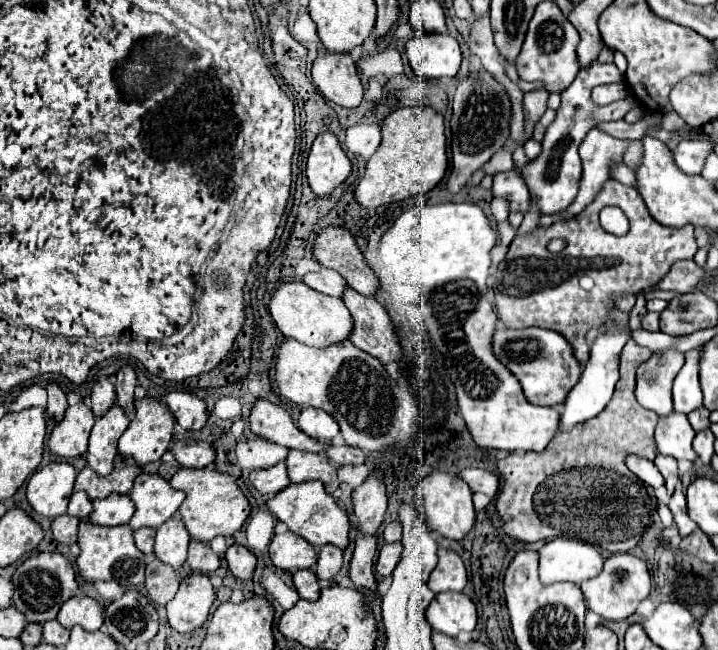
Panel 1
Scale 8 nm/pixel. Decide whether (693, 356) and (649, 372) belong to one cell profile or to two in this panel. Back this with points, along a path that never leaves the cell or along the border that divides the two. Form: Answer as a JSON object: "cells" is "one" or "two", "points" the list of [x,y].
{"cells":"two","points":[[674,411],[672,387],[675,378],[677,377],[677,374],[679,374],[681,368],[685,365],[685,353]]}

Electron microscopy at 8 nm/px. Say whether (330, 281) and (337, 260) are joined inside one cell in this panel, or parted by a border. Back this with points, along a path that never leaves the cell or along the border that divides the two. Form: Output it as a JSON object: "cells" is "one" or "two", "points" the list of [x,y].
{"cells":"two","points":[[322,267],[330,268],[331,270],[338,272],[343,278],[345,278],[348,287]]}

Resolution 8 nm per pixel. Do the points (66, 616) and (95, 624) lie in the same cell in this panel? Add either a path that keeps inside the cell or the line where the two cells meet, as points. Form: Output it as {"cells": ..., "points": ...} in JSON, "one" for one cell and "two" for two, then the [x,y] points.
{"cells":"one","points":[[81,619]]}

